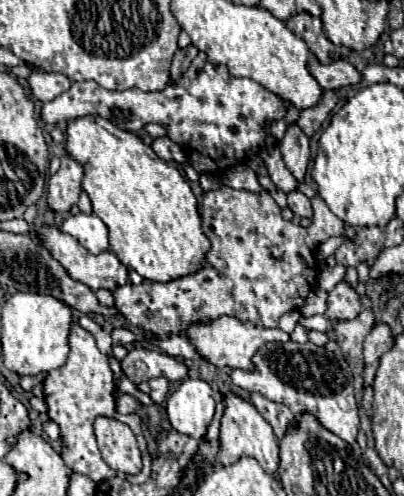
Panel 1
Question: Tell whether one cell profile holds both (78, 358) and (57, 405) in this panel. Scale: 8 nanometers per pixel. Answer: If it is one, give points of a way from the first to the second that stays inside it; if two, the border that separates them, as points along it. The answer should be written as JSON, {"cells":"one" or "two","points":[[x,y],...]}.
{"cells":"one","points":[[69,390]]}

